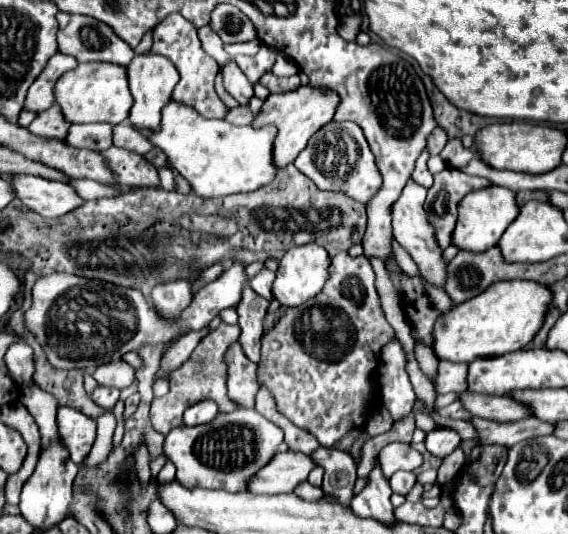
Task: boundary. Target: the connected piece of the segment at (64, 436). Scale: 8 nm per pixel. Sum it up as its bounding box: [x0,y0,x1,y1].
[58,406,96,464]

